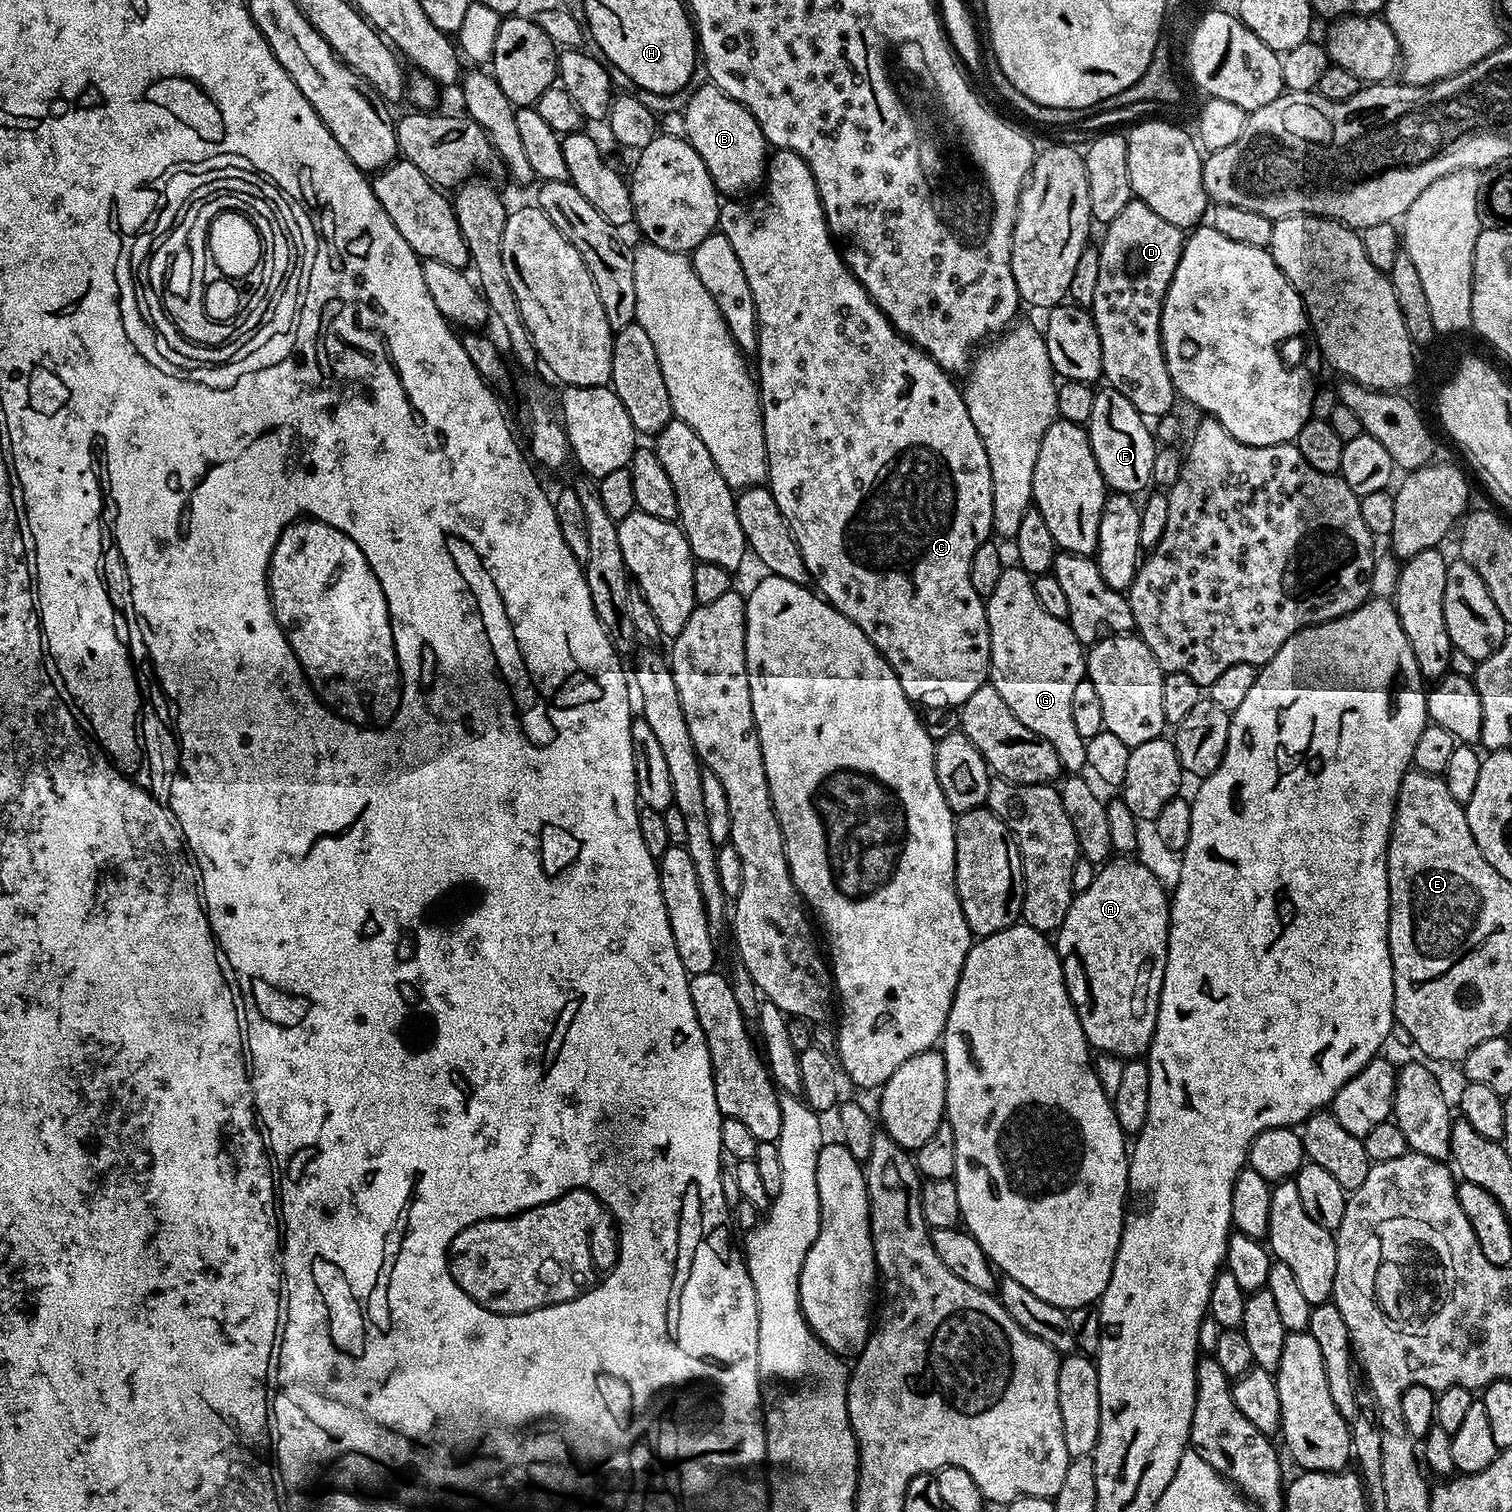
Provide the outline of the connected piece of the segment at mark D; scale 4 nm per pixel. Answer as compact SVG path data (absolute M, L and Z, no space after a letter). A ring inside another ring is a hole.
M1133 198L1126 210L1111 220L1103 232L1104 241L1099 241L1098 244L1098 286L1094 289L1094 302L1090 309L1094 326L1098 330L1098 342L1102 342L1103 379L1107 387L1118 390L1118 394L1126 394L1134 410L1138 410L1144 417L1167 416L1178 401L1178 393L1172 385L1170 370L1166 366L1160 319L1166 290L1174 278L1174 270L1178 270L1178 258L1182 258L1185 229L1174 226L1174 222L1166 222L1166 218L1154 214L1150 206Z

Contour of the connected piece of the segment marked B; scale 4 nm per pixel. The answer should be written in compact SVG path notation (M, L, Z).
M704 83L705 85L696 89L690 96L687 104L686 110L684 112L684 133L685 139L695 148L695 152L700 158L705 162L706 168L710 172L711 180L715 184L716 191L719 195L726 196L726 194L738 194L750 189L754 184L759 185L761 180L765 177L767 171L767 157L768 157L768 143L765 136L762 134L761 127L758 126L757 120L744 106L742 106L738 101L730 98L726 95L720 88L711 83Z

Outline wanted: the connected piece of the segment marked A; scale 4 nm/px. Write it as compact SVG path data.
M1120 854L1109 859L1097 871L1094 882L1086 886L1086 890L1075 893L1072 898L1070 910L1066 910L1066 918L1062 926L1055 933L1054 947L1060 956L1060 965L1064 971L1064 985L1068 988L1068 997L1072 999L1072 1005L1076 1007L1076 1013L1080 1019L1082 1030L1086 1034L1089 1045L1100 1052L1109 1052L1112 1056L1121 1058L1140 1058L1147 1053L1152 1044L1152 1035L1156 1029L1158 1018L1158 1006L1160 1005L1160 991L1164 981L1166 970L1166 958L1168 957L1168 910L1170 907L1169 893L1159 884L1158 878L1154 876L1137 858L1129 858Z

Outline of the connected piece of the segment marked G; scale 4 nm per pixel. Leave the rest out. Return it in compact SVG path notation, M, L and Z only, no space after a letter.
M1006 566L994 594L986 598L992 655L990 683L1022 726L1054 746L1061 769L1076 774L1086 765L1086 742L1074 730L1070 705L1078 682L1086 678L1086 648L1078 642L1067 620L1053 618L1038 603L1032 582L1033 577L1023 568Z

